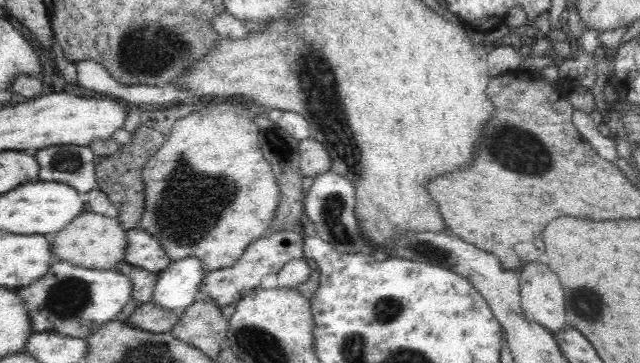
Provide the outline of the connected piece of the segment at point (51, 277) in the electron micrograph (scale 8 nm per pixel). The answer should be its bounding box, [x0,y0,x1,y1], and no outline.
[16,261,131,339]

